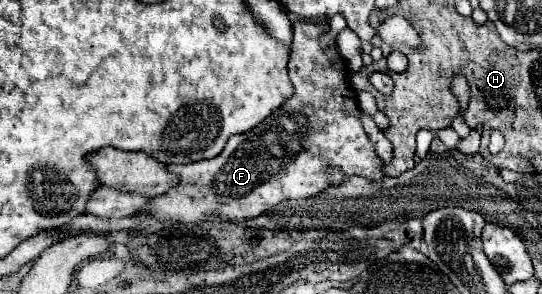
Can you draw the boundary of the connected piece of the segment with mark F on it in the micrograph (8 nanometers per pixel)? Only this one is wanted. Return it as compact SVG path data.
M296 20L292 24L294 28L294 40L292 40L292 52L288 60L288 74L294 84L294 94L282 108L274 110L266 120L262 120L254 130L236 134L226 142L226 148L212 160L202 160L194 164L174 164L168 166L170 172L180 176L180 186L172 188L168 194L156 196L150 204L148 212L140 212L138 218L154 216L156 220L174 220L182 224L196 224L206 220L246 220L256 218L276 206L282 200L298 200L316 196L318 192L326 190L330 186L330 174L328 168L338 168L344 172L344 176L362 176L370 182L378 182L384 178L384 162L374 150L374 144L370 142L368 134L362 128L362 122L358 118L358 92L350 88L350 68L344 62L344 58L338 52L336 44L330 44L328 48L320 46L320 36L330 30L328 22L306 22Z

